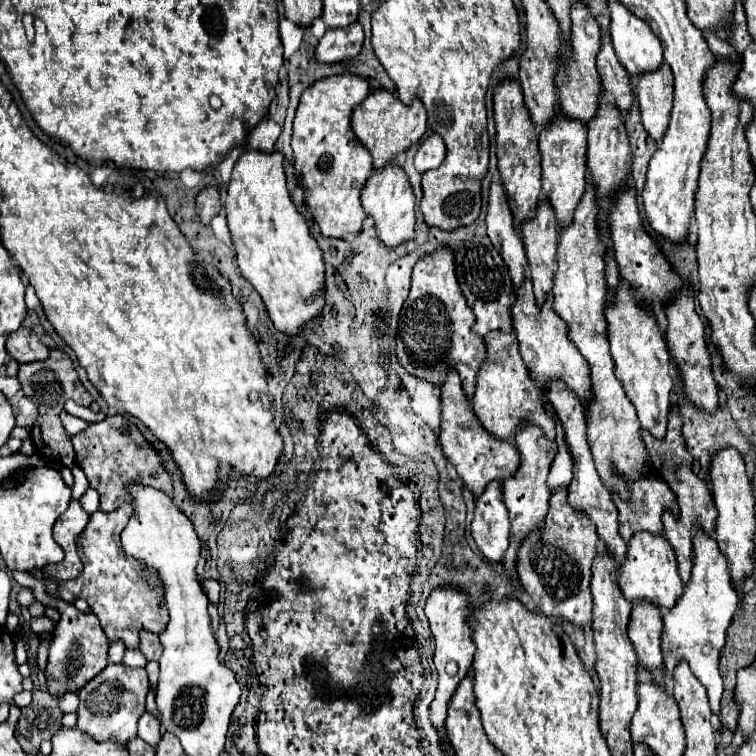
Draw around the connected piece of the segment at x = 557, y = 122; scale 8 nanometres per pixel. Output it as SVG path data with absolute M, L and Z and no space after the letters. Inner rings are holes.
M556 115L552 125L540 133L542 155L542 195L552 205L560 229L566 229L574 221L574 211L586 191L586 127L580 121L570 121Z

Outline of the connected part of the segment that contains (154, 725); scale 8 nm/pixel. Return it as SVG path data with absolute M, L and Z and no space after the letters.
M142 713L142 717L138 719L138 737L144 739L150 745L158 745L160 741L160 723L152 713Z

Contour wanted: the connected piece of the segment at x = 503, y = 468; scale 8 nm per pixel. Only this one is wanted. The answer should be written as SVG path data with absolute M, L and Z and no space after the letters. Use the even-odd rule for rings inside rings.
M450 371L446 383L442 385L440 443L442 443L446 459L456 467L460 479L472 491L474 497L480 497L484 487L490 481L504 483L508 477L512 477L518 471L518 465L520 465L520 453L514 443L498 441L496 437L490 437L486 429L482 429L482 423L478 421L478 417L472 411L472 405L462 393L462 383L456 371L454 373Z

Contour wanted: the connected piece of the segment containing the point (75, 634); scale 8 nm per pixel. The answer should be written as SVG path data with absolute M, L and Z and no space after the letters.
M46 595L42 599L46 607L52 607L60 613L60 619L54 629L54 637L50 643L50 655L48 655L48 667L46 667L46 679L50 695L62 695L66 691L78 691L82 689L94 675L98 675L108 665L108 639L104 635L104 629L98 625L98 617L94 617L90 611L86 613L86 635L92 645L84 645L84 613L74 607L74 603L68 603L64 599L54 599Z

